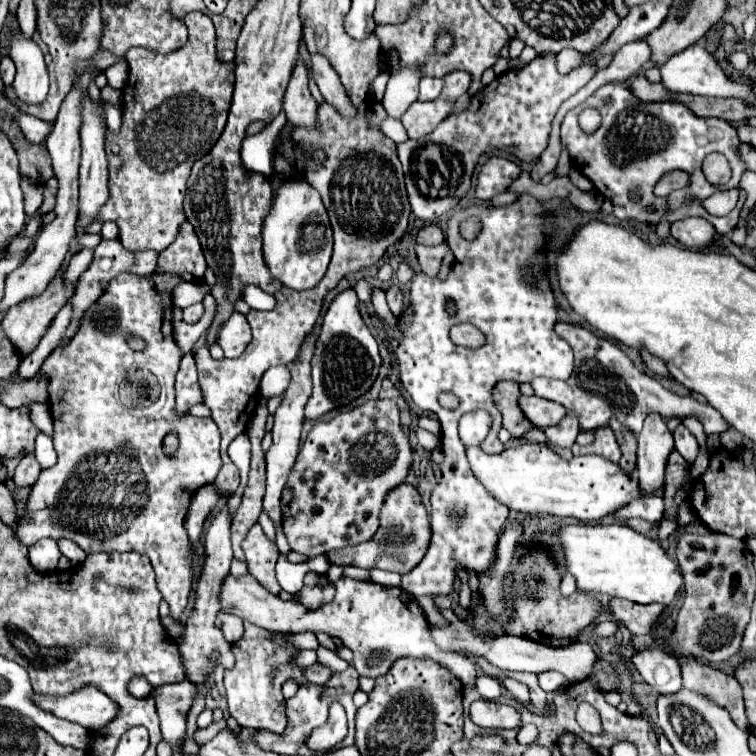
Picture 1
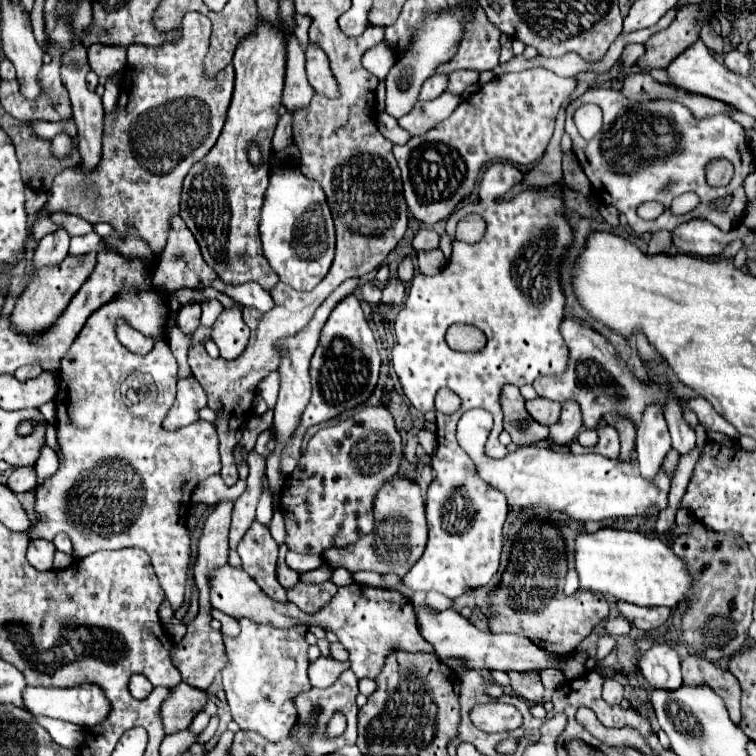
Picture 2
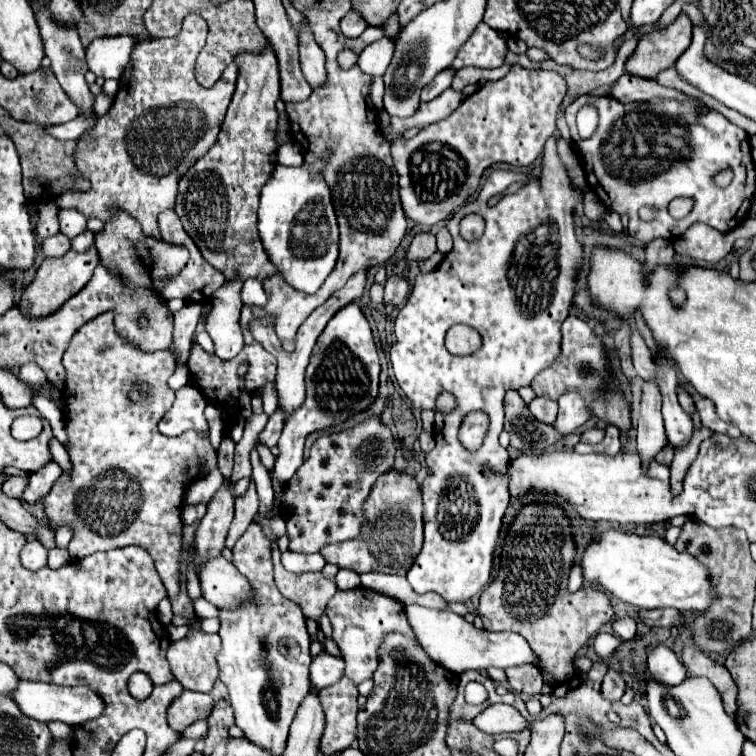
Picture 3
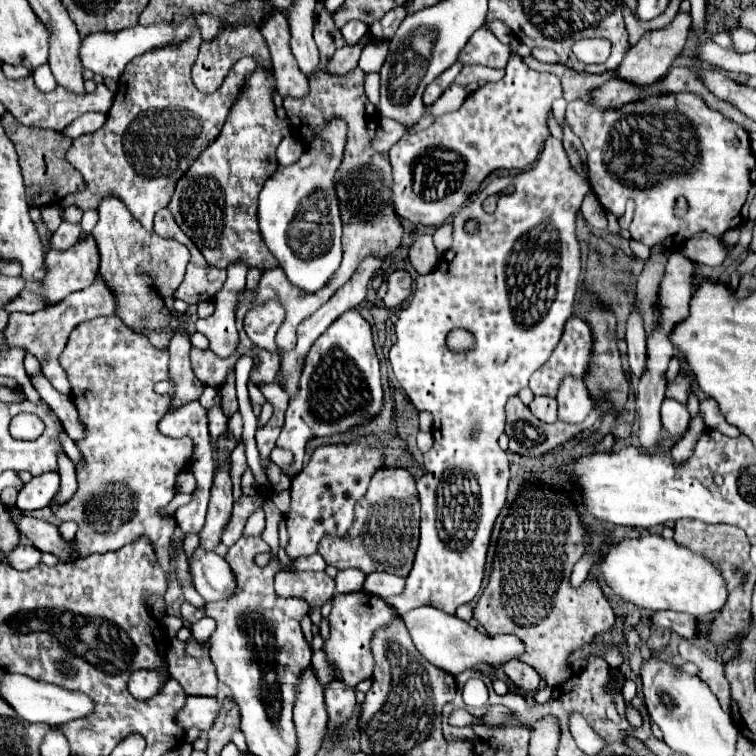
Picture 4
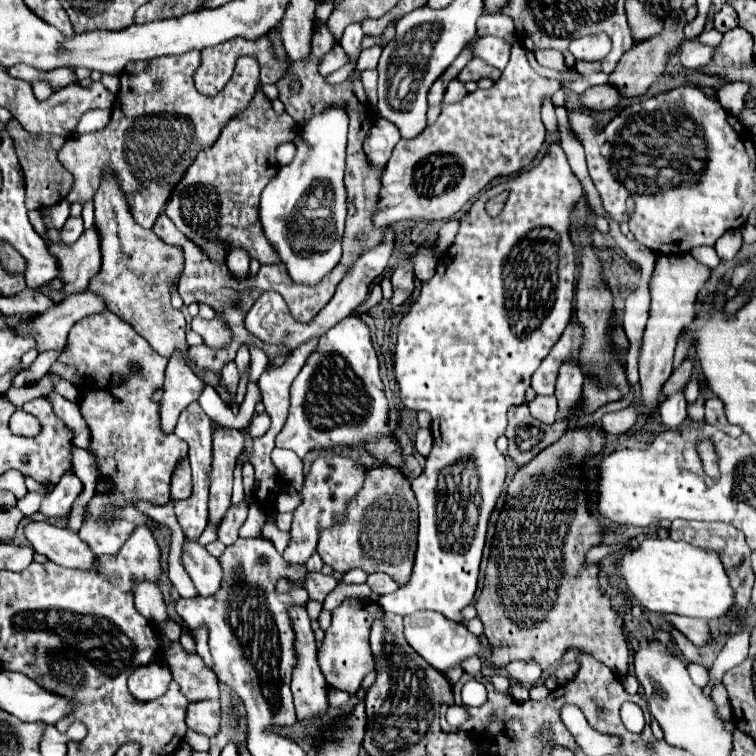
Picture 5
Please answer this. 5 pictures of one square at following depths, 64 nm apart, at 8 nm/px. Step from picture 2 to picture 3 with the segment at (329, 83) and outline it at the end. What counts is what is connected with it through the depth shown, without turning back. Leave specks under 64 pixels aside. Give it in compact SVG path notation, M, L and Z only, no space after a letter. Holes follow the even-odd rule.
M304 22L298 30L298 48L300 48L300 68L308 80L310 86L322 86L326 80L326 68L324 68L324 52L316 44L308 22Z

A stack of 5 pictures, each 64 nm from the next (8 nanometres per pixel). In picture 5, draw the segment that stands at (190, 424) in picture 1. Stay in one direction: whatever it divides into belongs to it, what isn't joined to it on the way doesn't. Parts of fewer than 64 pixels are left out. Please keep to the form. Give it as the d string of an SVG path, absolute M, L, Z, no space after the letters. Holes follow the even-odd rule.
M108 310L86 316L84 320L76 322L68 334L66 350L62 352L62 356L58 360L66 366L76 368L82 376L92 378L92 382L86 384L86 390L80 390L84 396L80 400L80 412L92 432L90 454L96 456L102 478L110 480L116 486L116 490L112 494L106 494L106 496L96 494L90 500L86 520L84 520L78 534L92 548L92 552L96 556L116 556L136 526L150 524L150 518L144 516L142 512L138 512L134 508L134 502L148 500L152 504L166 504L170 500L170 476L172 476L178 460L188 454L188 444L184 440L180 440L174 434L168 434L168 436L162 434L158 404L150 400L152 394L164 382L164 370L166 370L168 360L164 356L160 356L158 352L154 352L152 346L126 320L118 318L116 314L112 314ZM132 364L140 366L134 374L130 374ZM94 388L102 388L102 390L94 390Z

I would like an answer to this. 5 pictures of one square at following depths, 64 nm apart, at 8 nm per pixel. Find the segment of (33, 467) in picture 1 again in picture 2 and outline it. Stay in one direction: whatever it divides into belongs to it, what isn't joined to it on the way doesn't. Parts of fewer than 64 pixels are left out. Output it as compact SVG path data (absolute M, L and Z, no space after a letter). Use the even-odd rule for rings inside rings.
M18 468L16 472L10 474L6 486L12 492L16 492L16 494L32 490L32 486L36 486L36 472L34 472L34 468Z

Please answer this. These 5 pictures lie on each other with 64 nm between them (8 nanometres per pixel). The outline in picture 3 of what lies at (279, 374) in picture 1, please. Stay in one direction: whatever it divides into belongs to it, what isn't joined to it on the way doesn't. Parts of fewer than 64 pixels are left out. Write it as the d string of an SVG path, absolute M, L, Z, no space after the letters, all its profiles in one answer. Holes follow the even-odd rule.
M266 384L262 388L262 402L264 402L264 414L272 414L278 406L278 400L276 400L276 386L274 384Z

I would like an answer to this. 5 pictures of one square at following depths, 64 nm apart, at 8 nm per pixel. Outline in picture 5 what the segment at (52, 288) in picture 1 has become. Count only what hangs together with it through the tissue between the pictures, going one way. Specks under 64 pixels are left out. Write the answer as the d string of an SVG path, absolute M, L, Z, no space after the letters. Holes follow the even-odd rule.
M32 210L28 214L32 228L44 236L48 250L56 254L60 262L60 278L64 280L64 292L80 292L82 288L88 286L88 280L96 276L102 264L102 254L100 254L100 234L96 232L96 226L86 228L84 234L74 242L74 244L58 244L52 242L46 236L46 226L42 222L40 212Z

